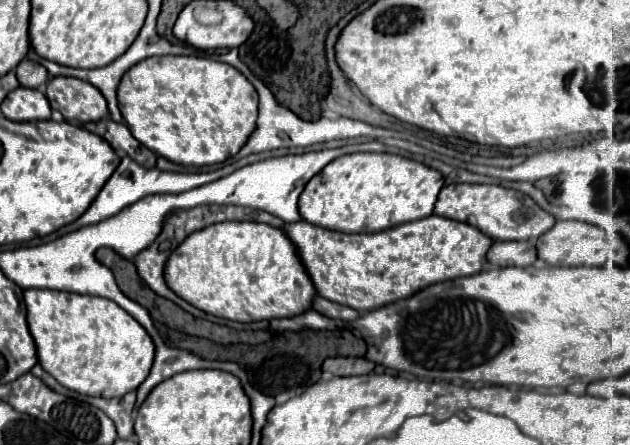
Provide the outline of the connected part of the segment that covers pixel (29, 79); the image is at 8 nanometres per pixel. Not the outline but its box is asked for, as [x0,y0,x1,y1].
[16,60,48,90]

